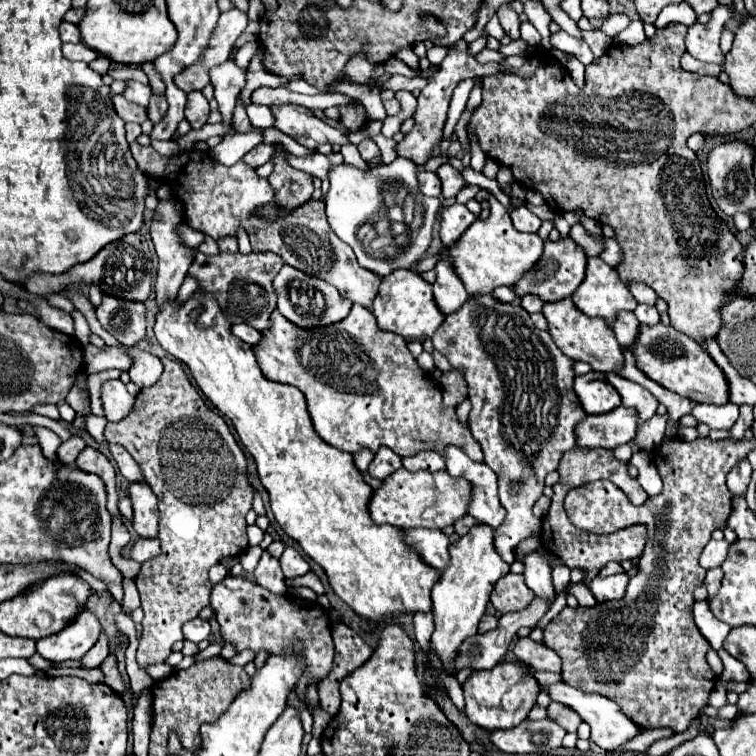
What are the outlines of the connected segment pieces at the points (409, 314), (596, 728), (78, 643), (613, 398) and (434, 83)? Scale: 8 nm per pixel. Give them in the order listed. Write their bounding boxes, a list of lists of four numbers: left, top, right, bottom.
[[372,269,444,341],[542,683,642,751],[36,609,102,661],[574,371,620,415],[398,41,502,165]]

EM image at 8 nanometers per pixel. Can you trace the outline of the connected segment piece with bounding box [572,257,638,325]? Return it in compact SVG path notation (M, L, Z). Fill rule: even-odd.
M590 257L588 259L586 277L584 277L582 285L572 293L572 301L588 317L604 317L608 321L608 325L614 325L614 319L618 317L618 311L634 311L634 307L638 305L636 299L630 293L628 285L620 281L616 269L606 265L600 257Z

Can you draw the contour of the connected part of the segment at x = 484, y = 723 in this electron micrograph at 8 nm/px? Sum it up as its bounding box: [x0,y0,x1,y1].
[462,661,540,729]

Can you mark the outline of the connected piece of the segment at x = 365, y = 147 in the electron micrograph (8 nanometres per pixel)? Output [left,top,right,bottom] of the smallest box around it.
[357,139,380,161]

